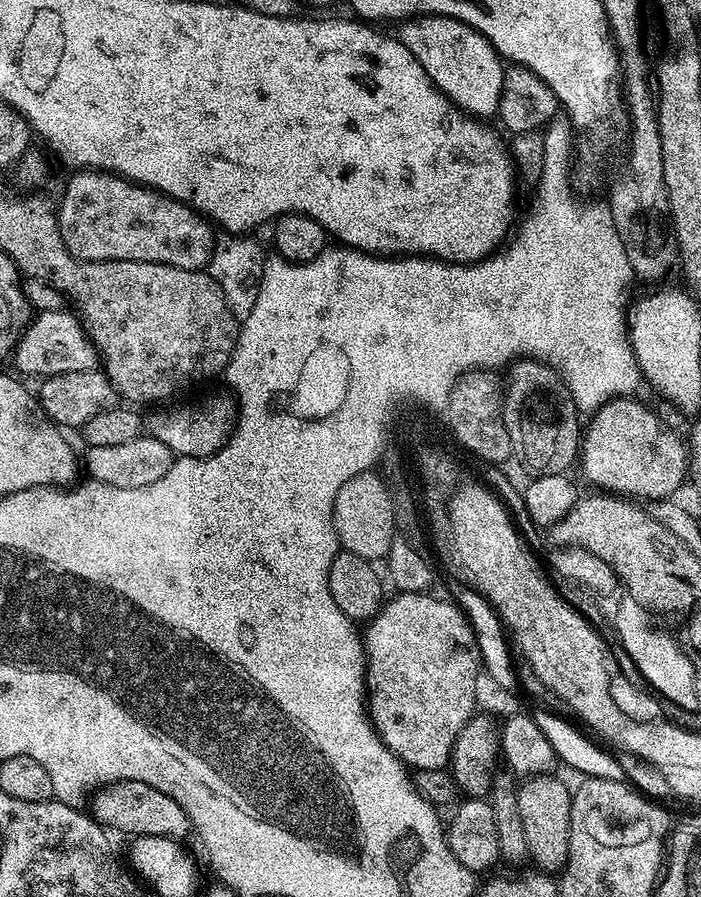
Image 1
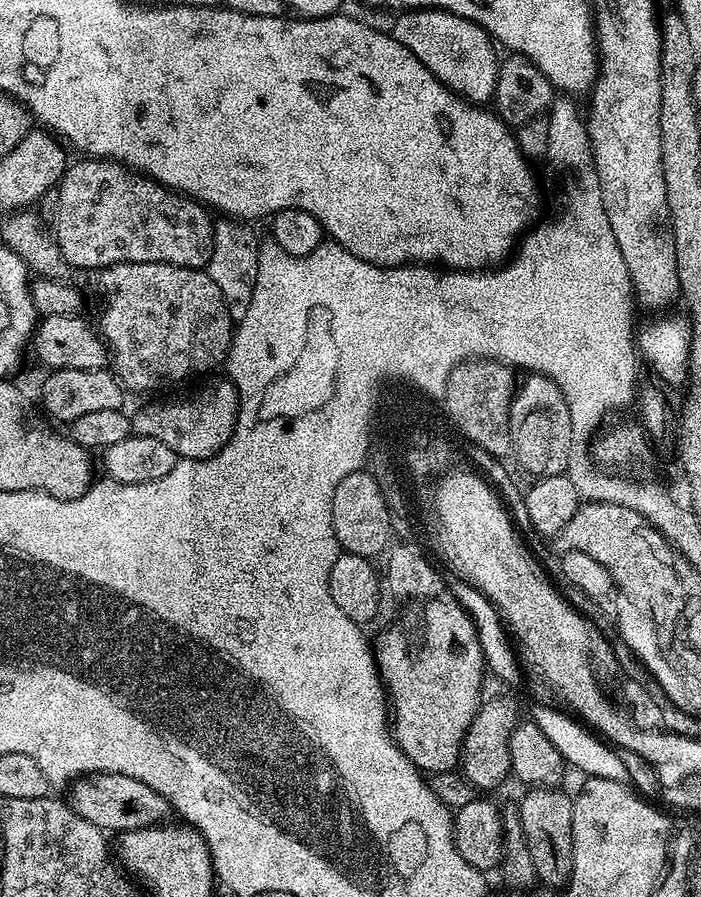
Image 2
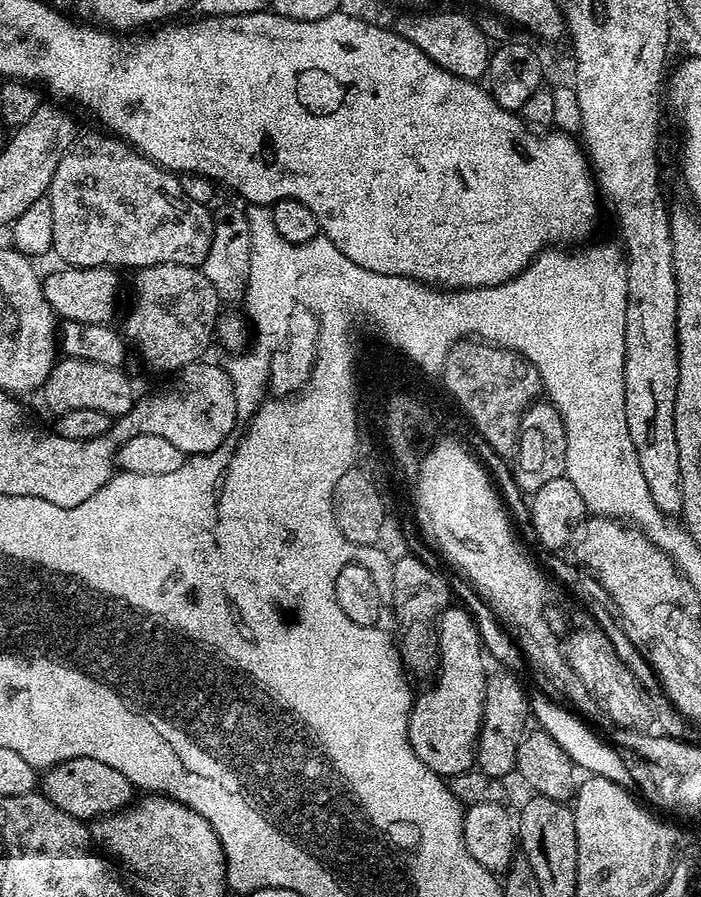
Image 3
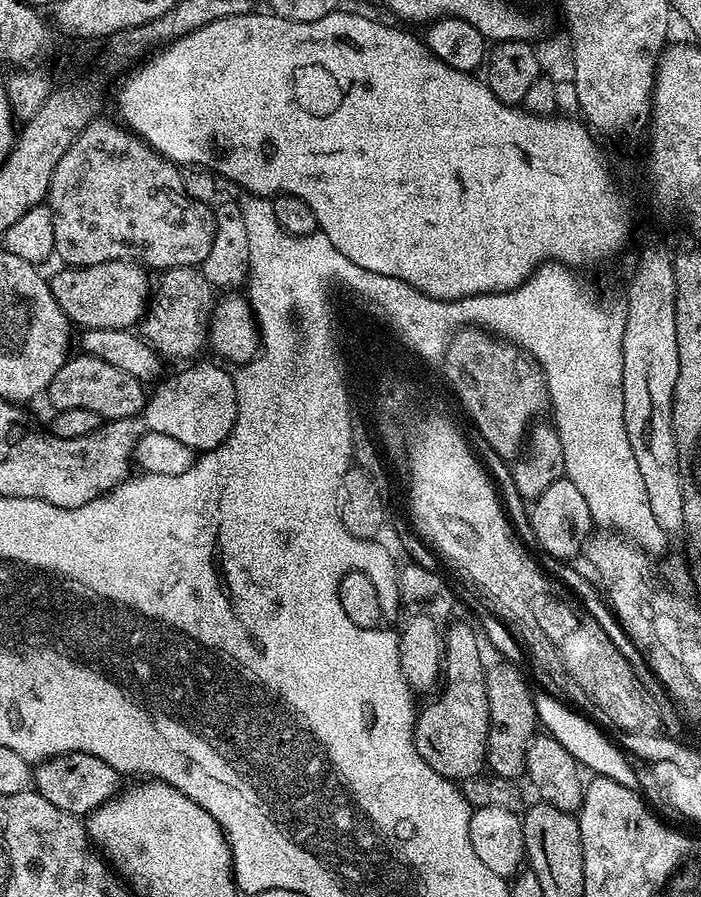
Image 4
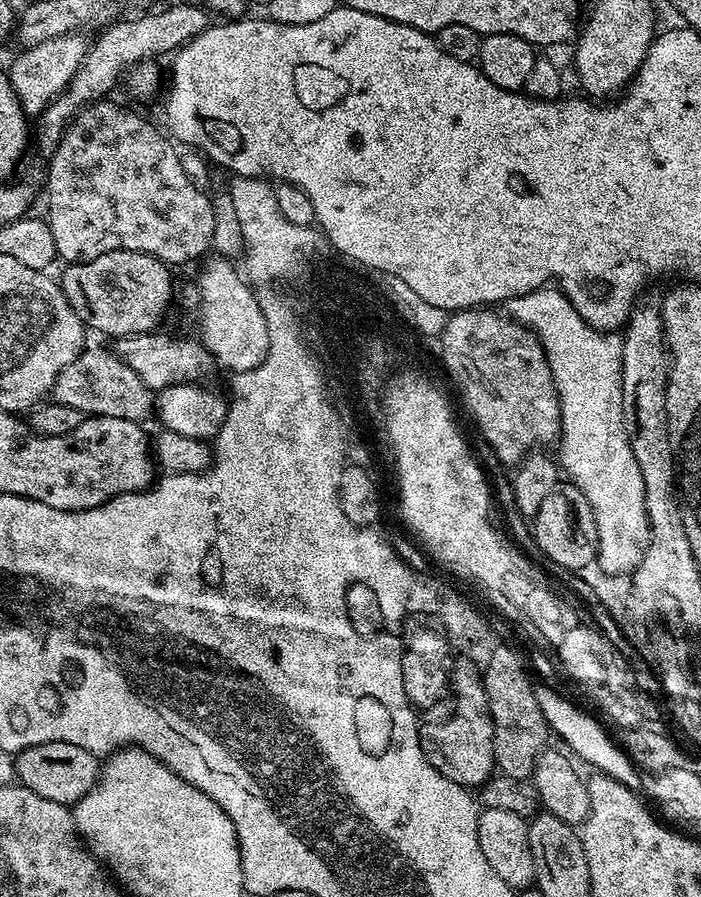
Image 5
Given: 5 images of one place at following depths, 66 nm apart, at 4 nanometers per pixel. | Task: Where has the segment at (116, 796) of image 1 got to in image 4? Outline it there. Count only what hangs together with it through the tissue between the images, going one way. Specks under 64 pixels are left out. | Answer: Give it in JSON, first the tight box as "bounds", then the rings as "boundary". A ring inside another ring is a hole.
{"bounds":[32,752,121,817],"boundary":[[[62,752],[47,757],[35,765],[32,773],[34,791],[42,794],[46,802],[54,802],[58,810],[66,810],[71,816],[87,817],[100,804],[105,804],[121,787],[121,773],[110,767],[102,758],[85,752]]]}

